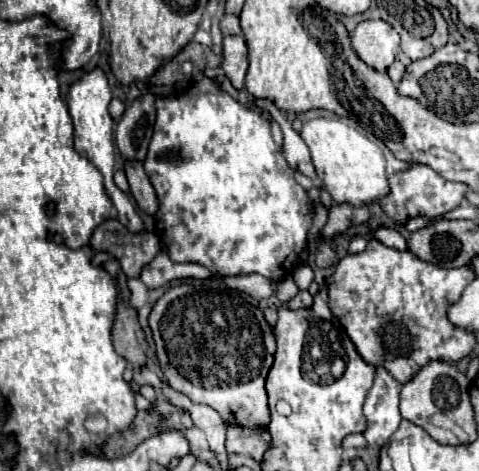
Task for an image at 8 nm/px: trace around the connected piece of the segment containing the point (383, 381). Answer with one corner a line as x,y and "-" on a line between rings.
377,366
373,386
367,392
363,406
367,418
367,430
363,432
363,436
369,446
381,448
399,428
399,392
401,384
383,366

